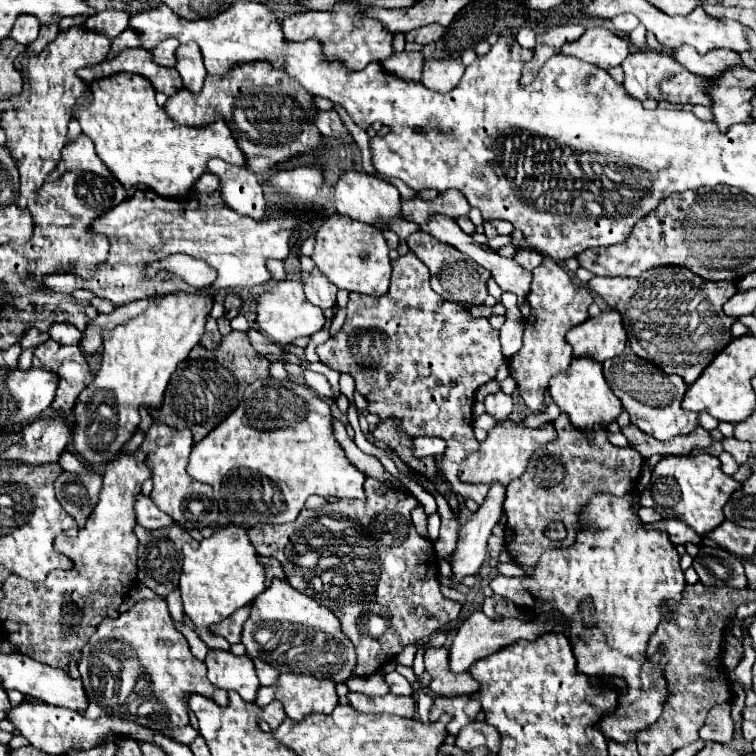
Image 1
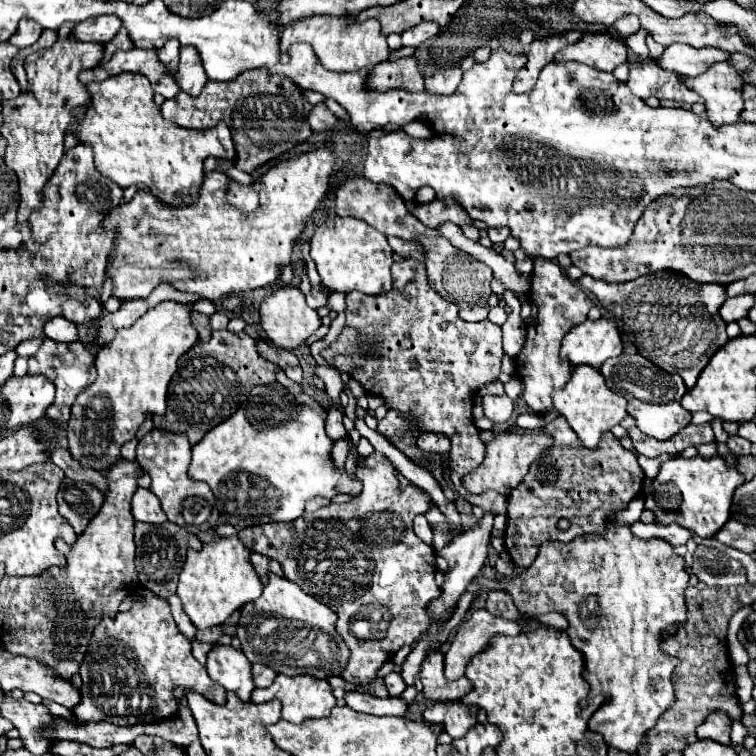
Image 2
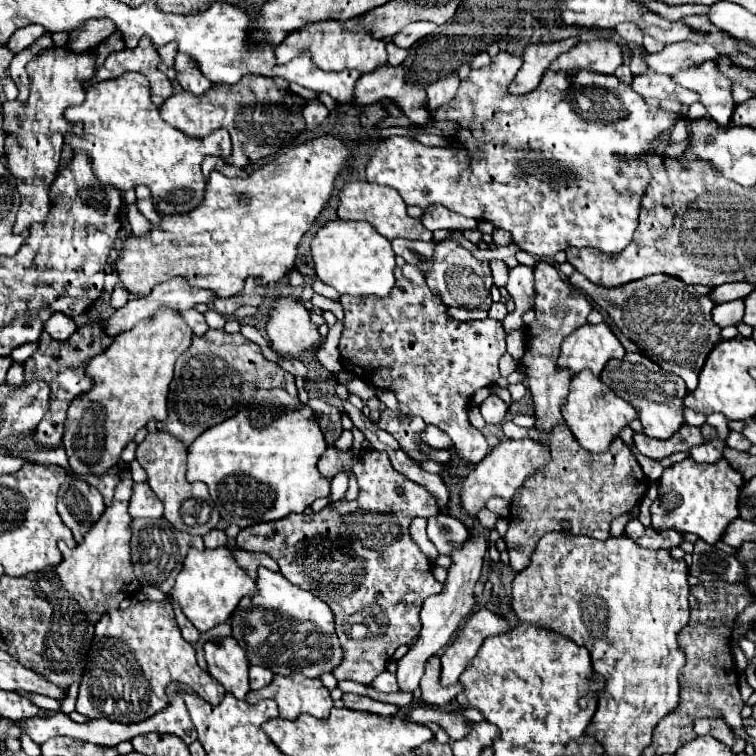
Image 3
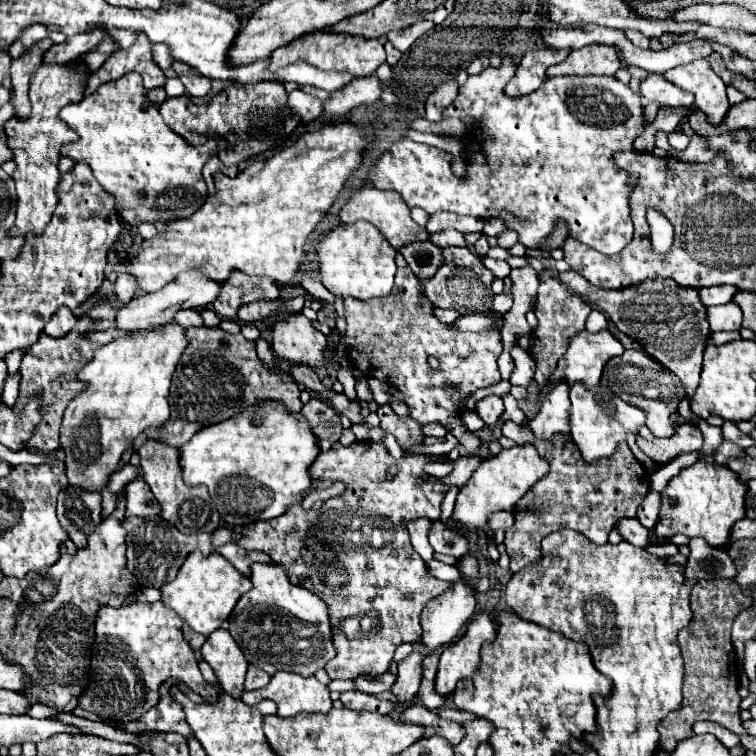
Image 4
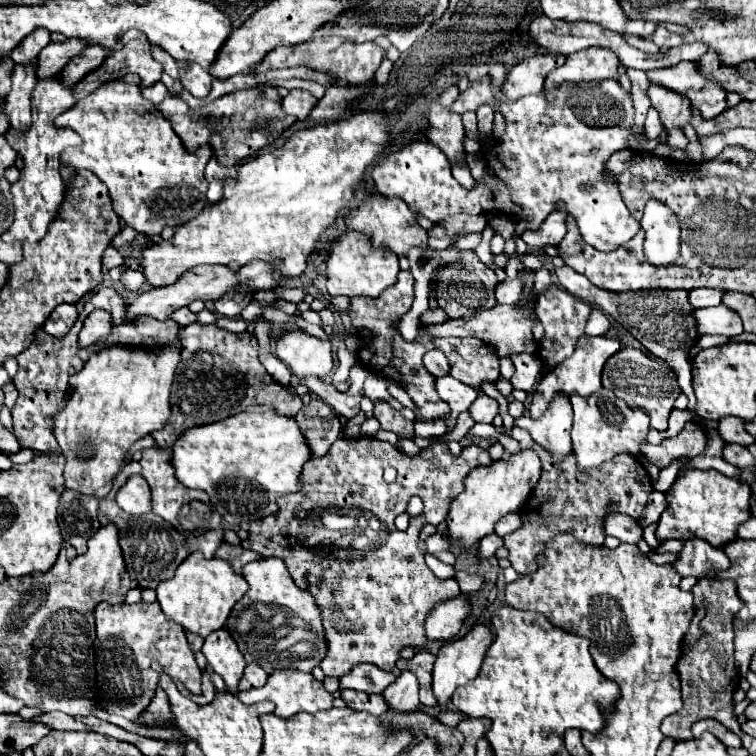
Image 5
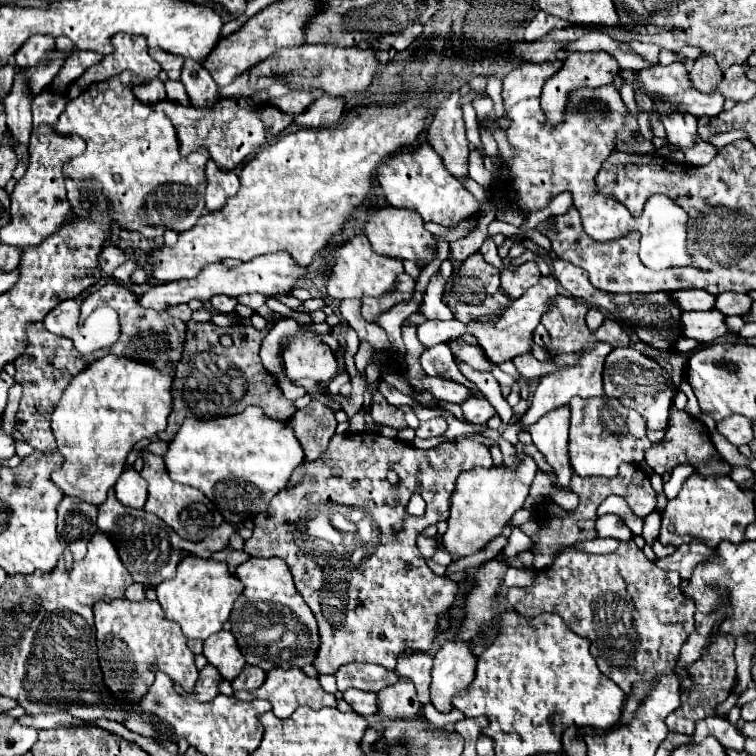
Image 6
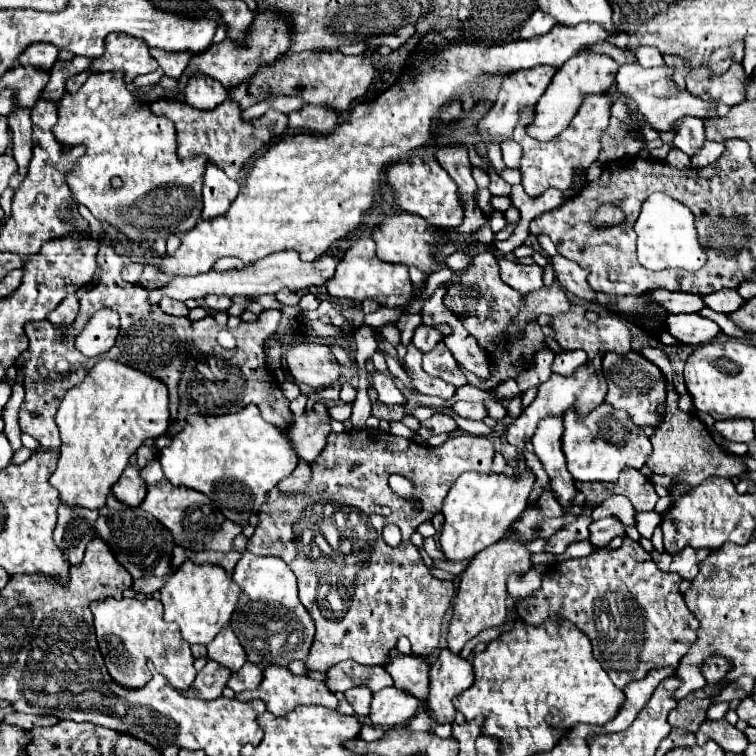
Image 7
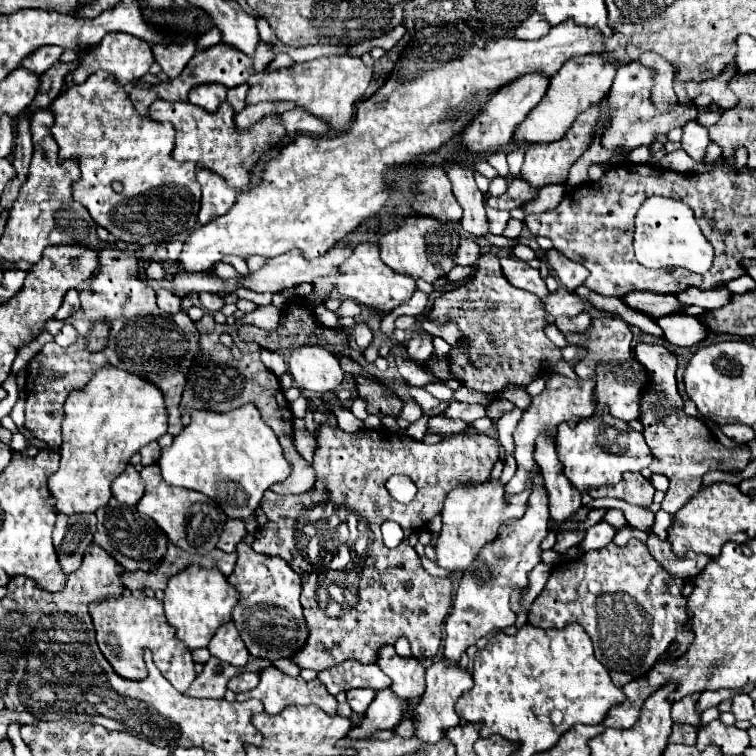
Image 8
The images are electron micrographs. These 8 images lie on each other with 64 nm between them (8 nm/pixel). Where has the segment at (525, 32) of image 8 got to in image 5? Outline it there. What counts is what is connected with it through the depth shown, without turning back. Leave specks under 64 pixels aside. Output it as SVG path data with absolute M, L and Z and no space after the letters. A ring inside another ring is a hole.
M540 16L532 22L530 26L530 38L536 40L544 50L548 52L556 52L556 54L572 54L572 52L578 52L578 50L586 50L590 46L600 46L600 48L610 48L612 52L616 52L616 56L620 58L620 62L624 64L624 68L638 68L638 70L654 70L654 68L670 68L670 66L676 66L678 62L682 60L688 60L688 62L696 62L700 60L702 54L708 52L708 46L706 44L700 44L700 42L694 42L694 44L688 44L688 46L676 46L676 48L668 48L664 54L658 52L658 54L644 54L640 50L636 50L634 46L630 46L622 34L618 32L612 32L612 30L606 30L602 26L596 26L596 24L568 24L564 20L548 20L546 16Z

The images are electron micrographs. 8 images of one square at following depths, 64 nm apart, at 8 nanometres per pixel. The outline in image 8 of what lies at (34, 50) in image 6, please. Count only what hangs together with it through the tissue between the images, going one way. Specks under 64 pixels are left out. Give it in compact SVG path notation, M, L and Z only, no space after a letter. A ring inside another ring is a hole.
M42 46L36 48L36 52L32 52L28 58L22 60L22 68L34 72L34 74L44 74L52 64L58 62L60 54L64 50L60 46Z

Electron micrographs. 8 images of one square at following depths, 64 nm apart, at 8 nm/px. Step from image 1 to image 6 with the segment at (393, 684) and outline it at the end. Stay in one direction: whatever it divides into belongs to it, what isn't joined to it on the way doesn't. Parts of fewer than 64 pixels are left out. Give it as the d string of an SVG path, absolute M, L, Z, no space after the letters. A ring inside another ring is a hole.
M346 664L336 672L338 690L344 692L346 688L358 688L364 692L380 692L382 688L394 684L398 676L378 664Z

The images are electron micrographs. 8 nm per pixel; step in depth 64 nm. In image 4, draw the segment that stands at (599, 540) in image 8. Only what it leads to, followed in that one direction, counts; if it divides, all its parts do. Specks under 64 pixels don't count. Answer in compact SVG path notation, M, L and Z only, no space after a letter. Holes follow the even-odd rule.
M632 518L632 520L618 520L616 522L622 538L634 546L640 546L640 548L646 548L652 540L650 540L650 532L648 528L644 528L638 518Z

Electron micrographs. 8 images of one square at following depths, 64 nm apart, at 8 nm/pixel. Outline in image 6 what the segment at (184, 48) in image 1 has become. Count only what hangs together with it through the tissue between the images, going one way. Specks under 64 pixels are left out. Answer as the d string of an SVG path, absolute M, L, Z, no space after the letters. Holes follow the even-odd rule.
M184 60L180 82L196 108L208 108L218 100L216 82L202 64L196 64L196 60Z

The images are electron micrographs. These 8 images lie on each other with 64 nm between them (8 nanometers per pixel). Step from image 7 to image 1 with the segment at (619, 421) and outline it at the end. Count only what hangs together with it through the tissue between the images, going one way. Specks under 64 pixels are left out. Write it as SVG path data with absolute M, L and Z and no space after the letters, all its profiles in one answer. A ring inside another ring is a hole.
M588 354L580 356L580 358L574 356L574 360L570 362L566 372L560 372L550 378L548 390L550 390L552 400L558 404L558 408L570 416L572 424L576 424L576 428L580 428L588 434L592 432L594 424L610 424L622 412L620 400L614 396L614 392L610 390L610 386L604 380L602 362L594 360Z

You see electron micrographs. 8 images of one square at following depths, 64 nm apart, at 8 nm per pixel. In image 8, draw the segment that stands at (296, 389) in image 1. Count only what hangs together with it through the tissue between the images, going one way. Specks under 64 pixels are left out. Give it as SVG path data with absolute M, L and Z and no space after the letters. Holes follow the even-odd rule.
M254 404L224 414L190 412L190 424L174 438L170 448L162 450L158 464L168 484L202 492L218 500L218 504L226 504L226 516L238 520L248 520L258 508L262 494L292 472L292 464L284 458L276 434L262 422Z

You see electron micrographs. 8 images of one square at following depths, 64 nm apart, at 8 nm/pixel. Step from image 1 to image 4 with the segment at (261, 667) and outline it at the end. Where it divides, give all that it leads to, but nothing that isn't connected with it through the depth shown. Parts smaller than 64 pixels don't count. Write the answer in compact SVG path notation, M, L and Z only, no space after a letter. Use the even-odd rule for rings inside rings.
M248 666L246 674L246 690L260 690L270 682L270 674L260 670L258 666Z

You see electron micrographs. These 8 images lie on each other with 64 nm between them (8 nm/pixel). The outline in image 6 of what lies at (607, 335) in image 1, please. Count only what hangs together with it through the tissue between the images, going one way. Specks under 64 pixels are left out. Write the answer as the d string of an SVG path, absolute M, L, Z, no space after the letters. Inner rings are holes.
M598 342L592 350L582 350L582 352L580 352L580 362L576 362L574 366L542 376L540 382L538 382L538 386L536 386L536 390L534 390L534 394L532 394L528 412L526 412L518 422L506 426L506 430L504 430L502 436L514 444L514 442L518 442L518 432L520 432L522 428L534 424L536 420L540 420L540 418L542 418L546 412L550 412L552 408L558 408L560 404L568 404L570 398L574 398L574 396L580 396L580 398L602 396L602 394L604 394L604 388L602 388L602 366L604 366L606 356L608 356L612 350L614 350L614 348L612 348L610 344Z

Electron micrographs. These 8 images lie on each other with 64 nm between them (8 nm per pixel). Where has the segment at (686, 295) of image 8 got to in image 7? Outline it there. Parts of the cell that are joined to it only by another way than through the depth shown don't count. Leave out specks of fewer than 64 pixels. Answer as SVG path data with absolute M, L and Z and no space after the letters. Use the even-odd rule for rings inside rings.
M724 290L724 292L716 292L716 296L704 296L704 302L720 314L730 314L736 312L738 308L742 308L742 304L746 302L738 292L732 290Z

